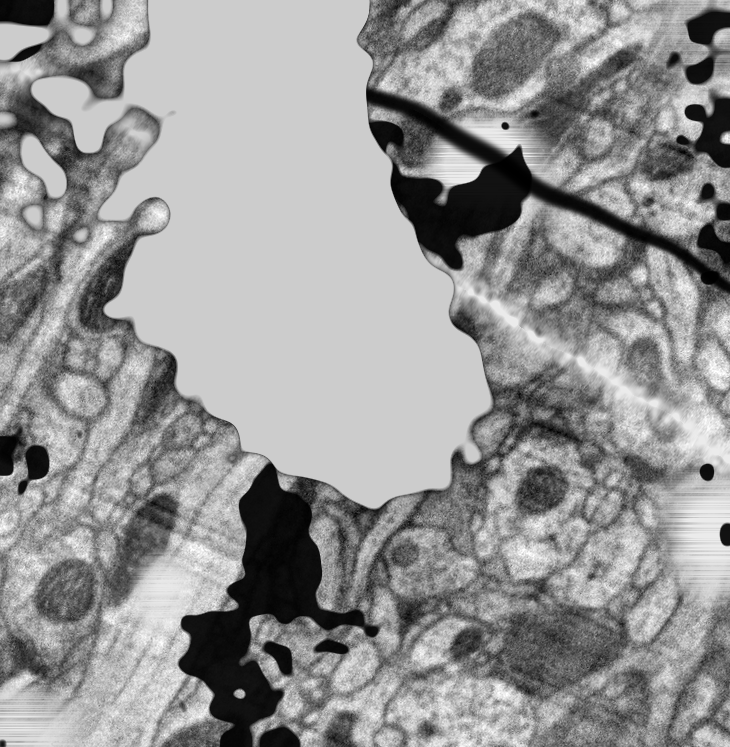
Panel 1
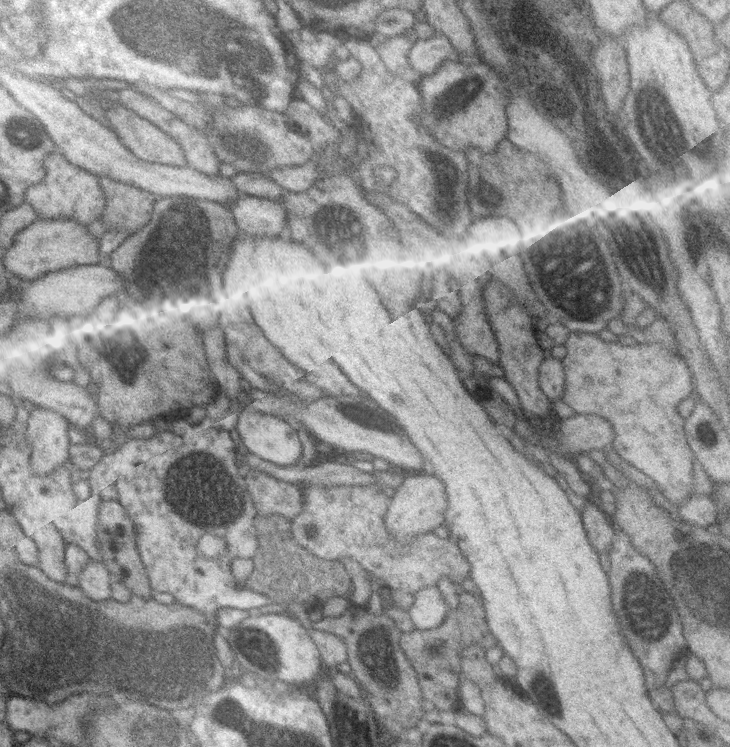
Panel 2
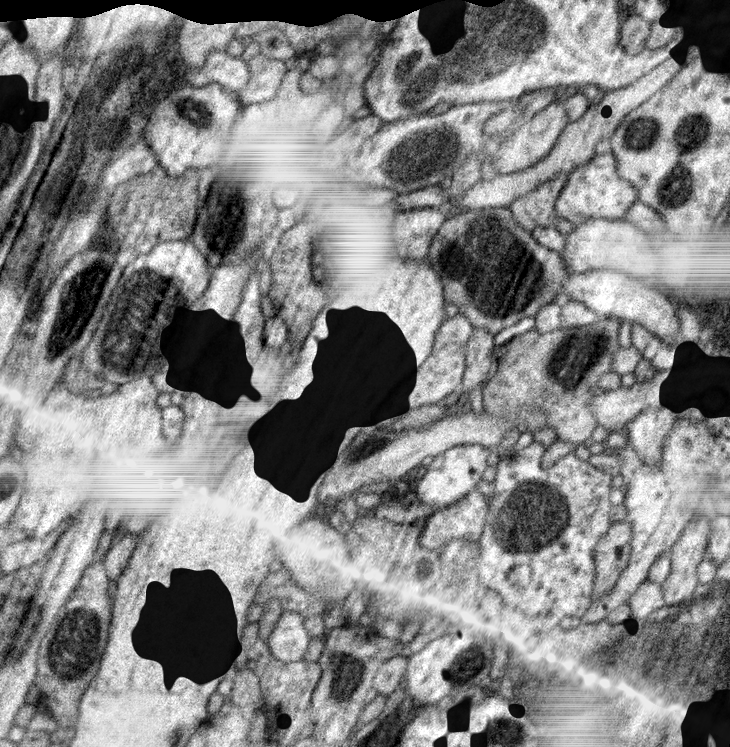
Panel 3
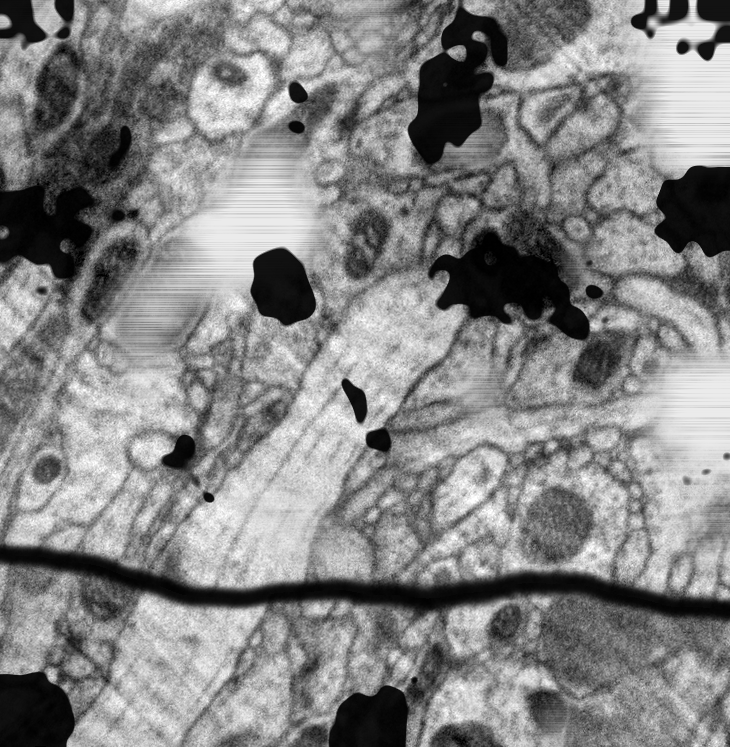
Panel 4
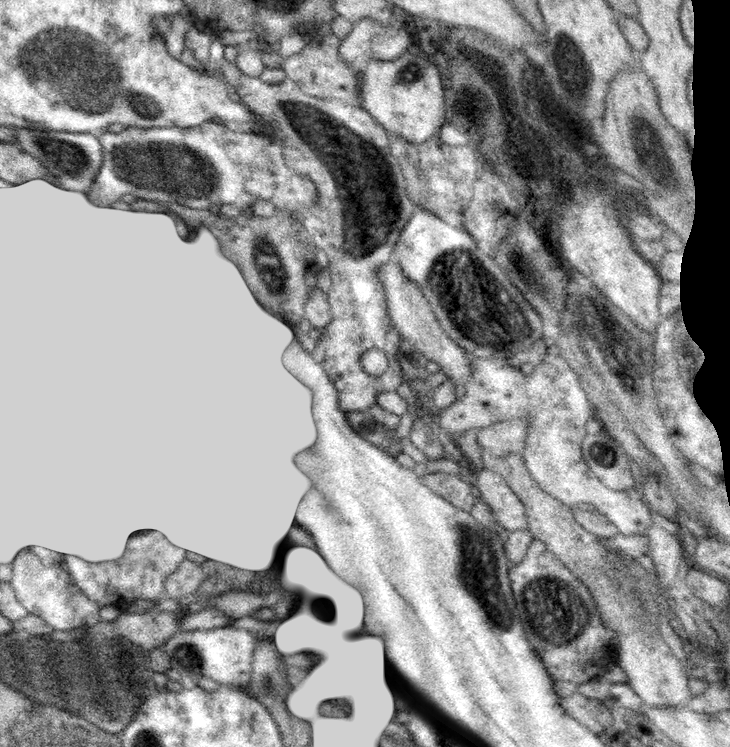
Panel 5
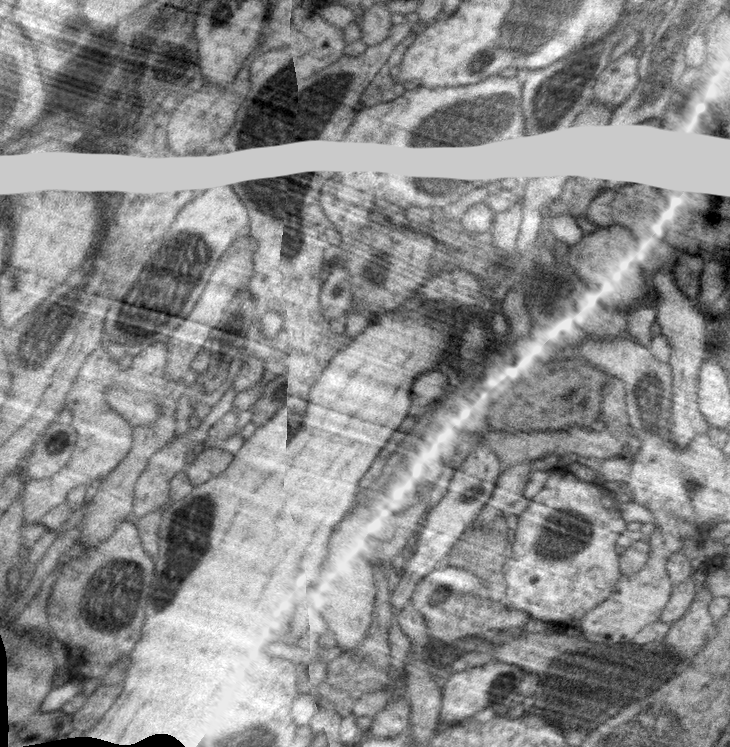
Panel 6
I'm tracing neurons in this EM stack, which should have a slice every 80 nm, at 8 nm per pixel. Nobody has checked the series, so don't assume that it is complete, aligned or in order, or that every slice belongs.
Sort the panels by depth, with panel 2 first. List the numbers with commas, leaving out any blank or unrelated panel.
2, 3, 4, 5, 6, 1

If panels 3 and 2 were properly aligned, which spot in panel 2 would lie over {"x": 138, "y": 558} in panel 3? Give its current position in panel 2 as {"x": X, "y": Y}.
{"x": 575, "y": 519}

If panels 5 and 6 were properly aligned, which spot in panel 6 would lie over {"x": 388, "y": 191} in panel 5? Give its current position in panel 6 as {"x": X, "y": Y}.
{"x": 251, "y": 133}

